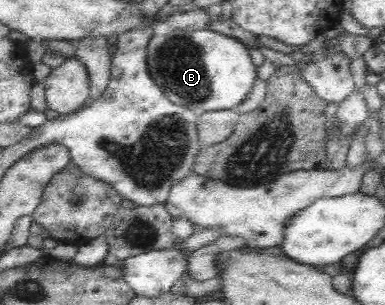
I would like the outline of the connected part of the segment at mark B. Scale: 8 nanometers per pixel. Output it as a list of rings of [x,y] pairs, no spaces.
[[[210,28],[195,31],[175,29],[170,34],[153,35],[150,39],[147,48],[148,71],[155,84],[162,89],[164,96],[173,103],[188,107],[197,113],[236,109],[248,98],[256,84],[257,67],[254,66],[248,49],[235,38],[212,31]]]

